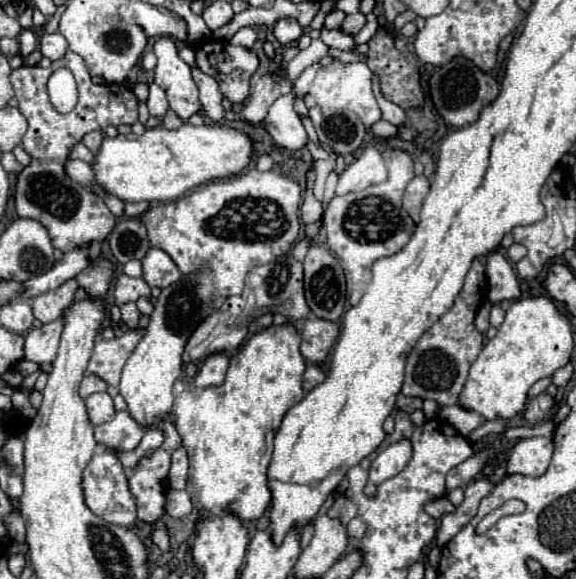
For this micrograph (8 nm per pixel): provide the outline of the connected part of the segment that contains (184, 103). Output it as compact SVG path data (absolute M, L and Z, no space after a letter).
M161 37L153 45L157 57L155 83L167 93L171 109L187 121L201 109L197 97L197 85L191 79L191 67L179 59L179 49L173 37Z

